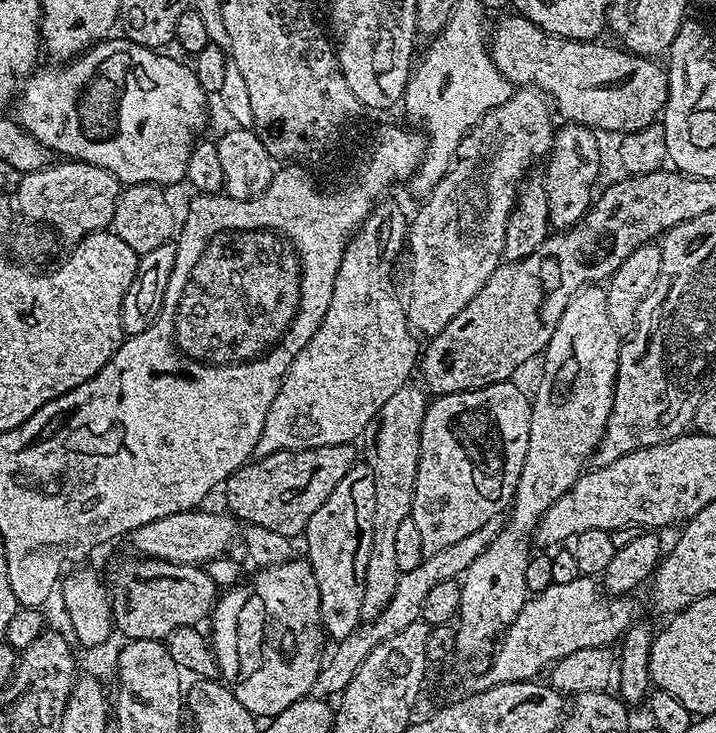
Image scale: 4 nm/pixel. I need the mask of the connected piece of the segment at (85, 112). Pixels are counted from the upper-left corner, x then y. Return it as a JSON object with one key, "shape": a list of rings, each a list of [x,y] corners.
{"shape":[[[116,39],[100,41],[75,60],[56,67],[60,69],[37,67],[15,97],[14,119],[28,135],[46,146],[49,153],[61,152],[69,161],[110,170],[121,185],[169,186],[183,181],[188,174],[190,154],[204,128],[206,93],[187,63],[179,64],[174,57],[164,56],[168,54],[163,51],[138,46],[133,40]]]}

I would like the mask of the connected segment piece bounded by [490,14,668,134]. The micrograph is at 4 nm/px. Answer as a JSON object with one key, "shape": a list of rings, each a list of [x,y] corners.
{"shape":[[[511,14],[496,29],[491,29],[490,32],[490,51],[492,53],[492,61],[494,66],[498,66],[498,70],[504,77],[511,82],[513,86],[519,86],[521,88],[536,88],[538,91],[543,92],[545,96],[551,98],[554,101],[554,108],[557,113],[560,112],[565,117],[565,121],[574,124],[587,124],[589,128],[593,130],[599,130],[604,132],[624,132],[620,134],[633,134],[635,132],[642,131],[643,128],[657,123],[661,119],[664,111],[664,104],[668,101],[668,74],[663,67],[660,68],[656,65],[655,59],[647,56],[636,56],[630,51],[625,50],[623,47],[615,46],[611,48],[608,44],[600,44],[601,42],[593,42],[590,40],[571,40],[570,38],[562,38],[561,36],[555,36],[550,34],[546,30],[542,30],[534,22],[527,20],[525,16],[519,14]]]}

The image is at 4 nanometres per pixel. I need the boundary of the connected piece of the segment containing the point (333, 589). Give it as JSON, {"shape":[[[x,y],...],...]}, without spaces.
{"shape":[[[357,462],[334,486],[334,494],[318,506],[306,529],[308,552],[314,578],[318,578],[320,613],[329,641],[350,638],[362,621],[362,590],[366,582],[366,561],[370,558],[370,534],[374,526],[374,474],[367,462]]]}

